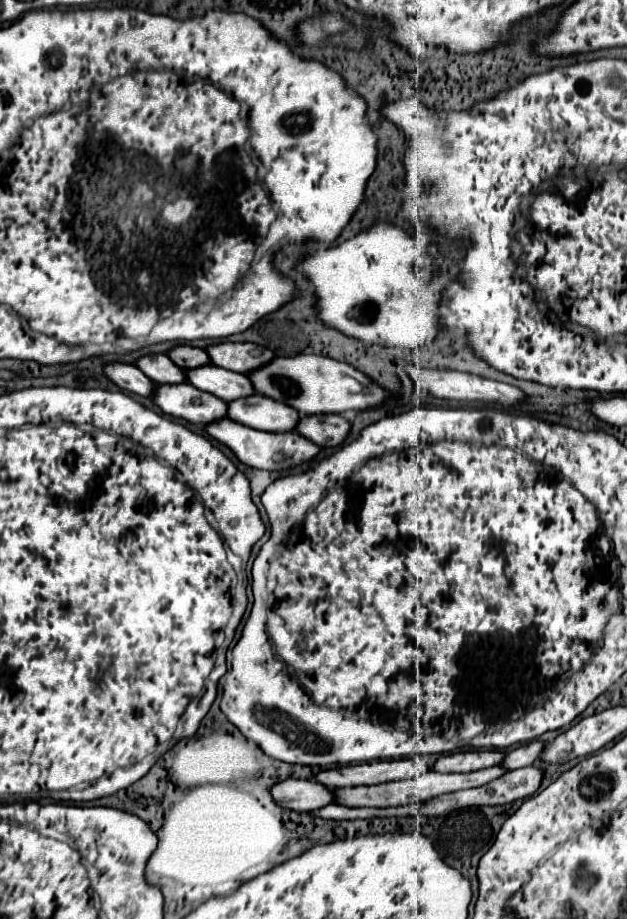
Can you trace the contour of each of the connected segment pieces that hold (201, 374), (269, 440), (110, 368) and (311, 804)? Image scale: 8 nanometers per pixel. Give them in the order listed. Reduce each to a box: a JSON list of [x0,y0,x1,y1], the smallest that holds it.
[[185,363,255,401],[205,417,319,469],[103,363,155,397],[269,779,333,811]]

